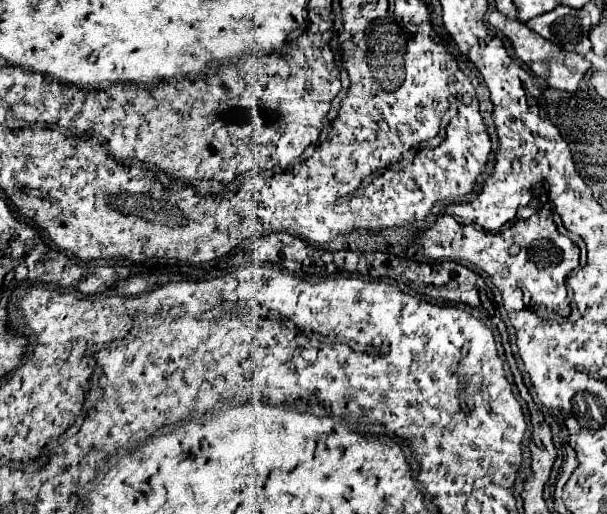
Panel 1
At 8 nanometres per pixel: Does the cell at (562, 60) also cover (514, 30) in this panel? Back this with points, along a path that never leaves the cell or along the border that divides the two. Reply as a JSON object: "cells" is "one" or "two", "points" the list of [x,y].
{"cells":"one","points":[[541,53]]}

